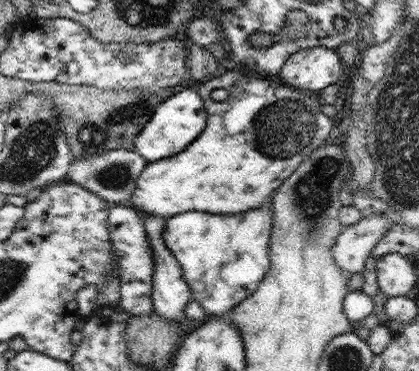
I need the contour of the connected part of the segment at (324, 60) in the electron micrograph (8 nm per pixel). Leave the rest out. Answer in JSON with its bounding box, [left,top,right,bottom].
[278,46,345,94]

